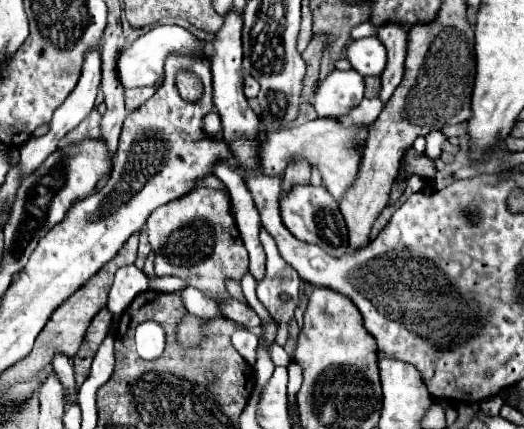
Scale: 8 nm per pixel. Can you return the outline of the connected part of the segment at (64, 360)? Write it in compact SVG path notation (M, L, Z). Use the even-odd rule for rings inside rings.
M54 357L52 361L52 367L58 375L58 379L62 381L64 389L66 389L66 399L68 399L68 405L76 405L78 403L78 389L76 389L76 381L74 381L74 369L70 365L70 359L68 357Z

